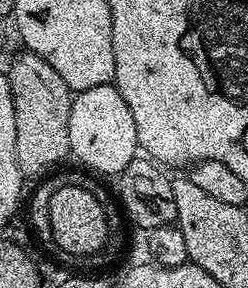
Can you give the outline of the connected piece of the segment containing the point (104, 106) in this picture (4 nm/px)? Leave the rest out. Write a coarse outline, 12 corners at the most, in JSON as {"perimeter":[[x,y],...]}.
{"perimeter":[[112,83],[75,92],[70,155],[119,176],[137,158],[130,105]]}

